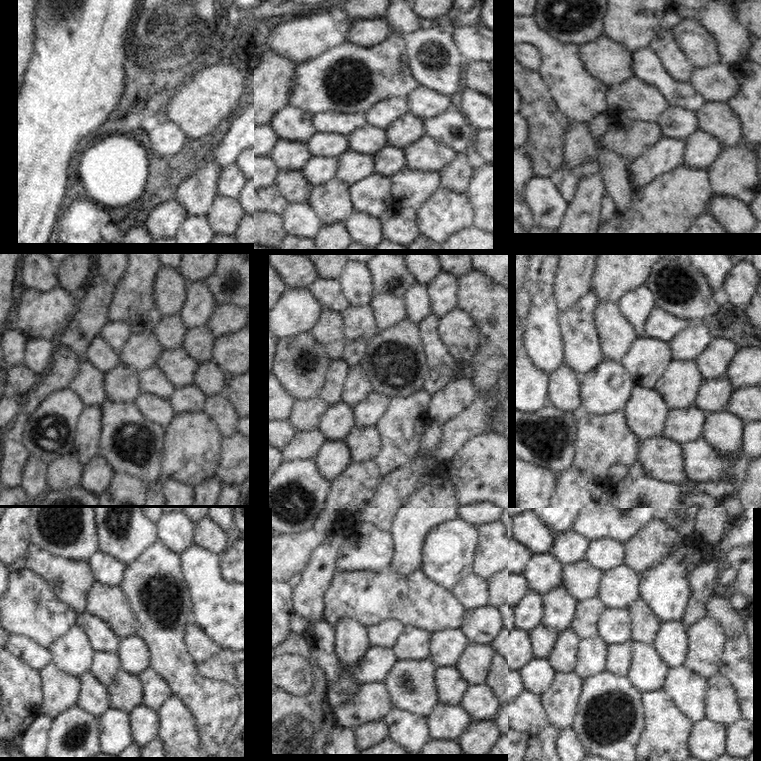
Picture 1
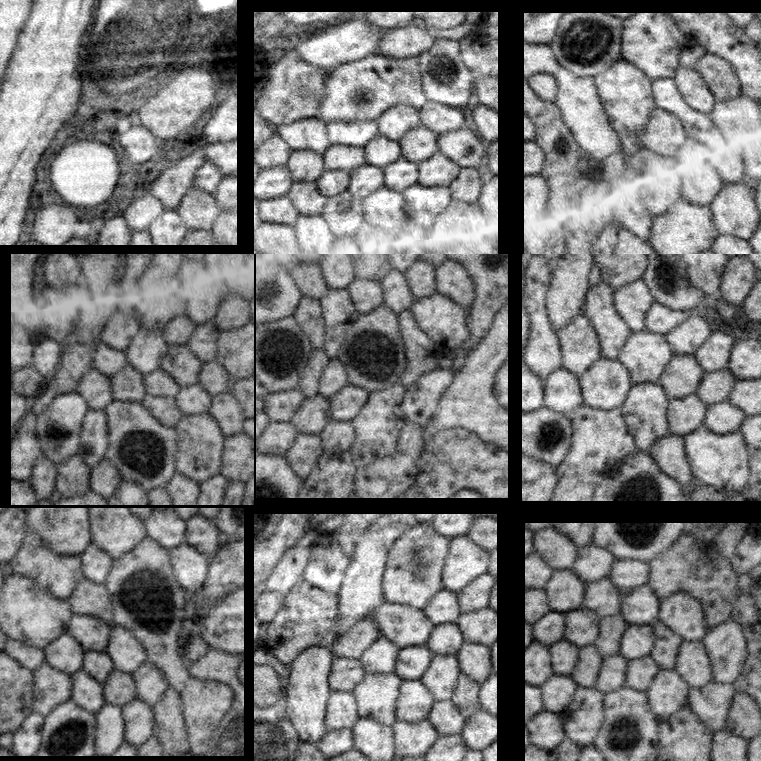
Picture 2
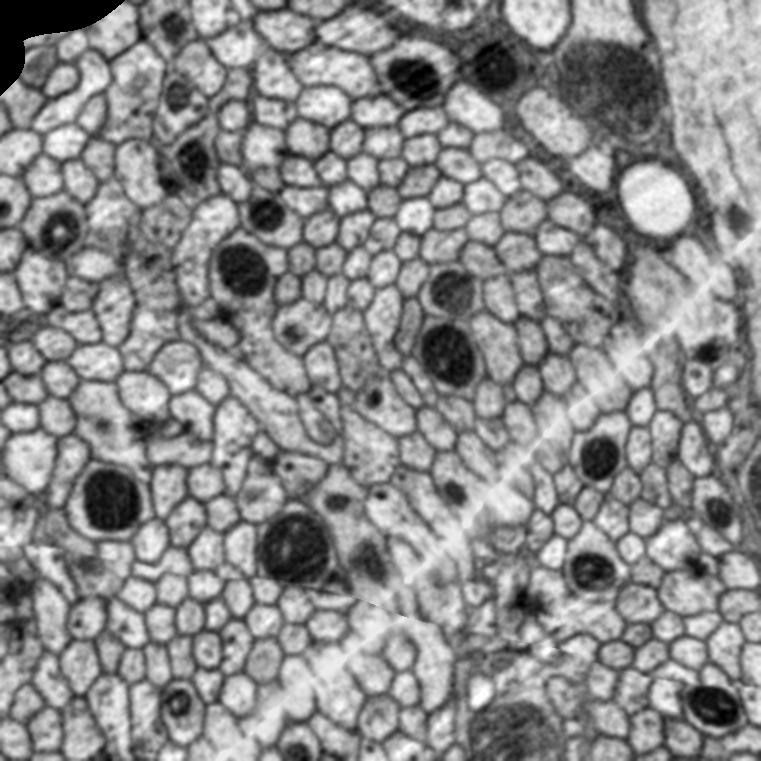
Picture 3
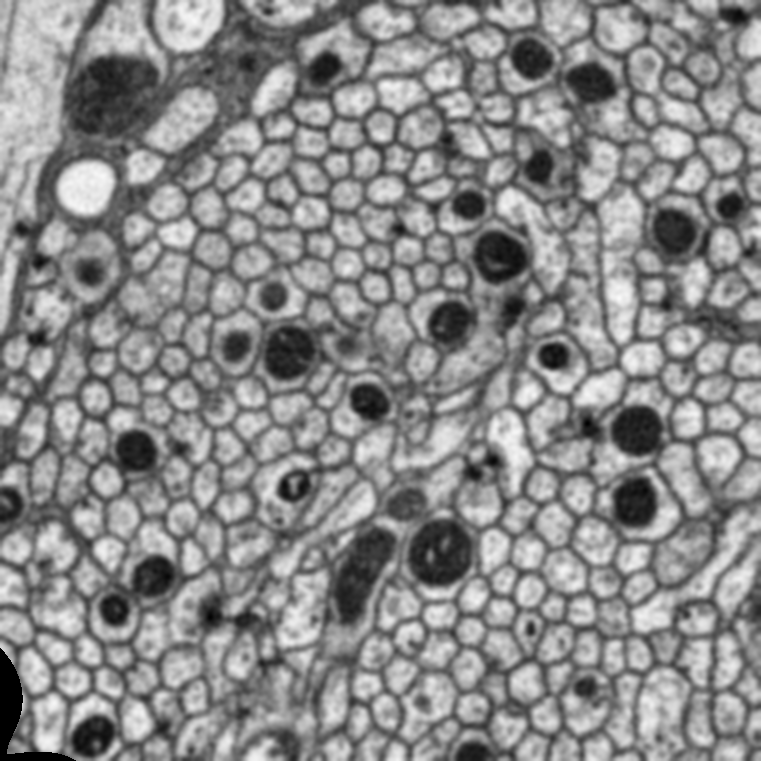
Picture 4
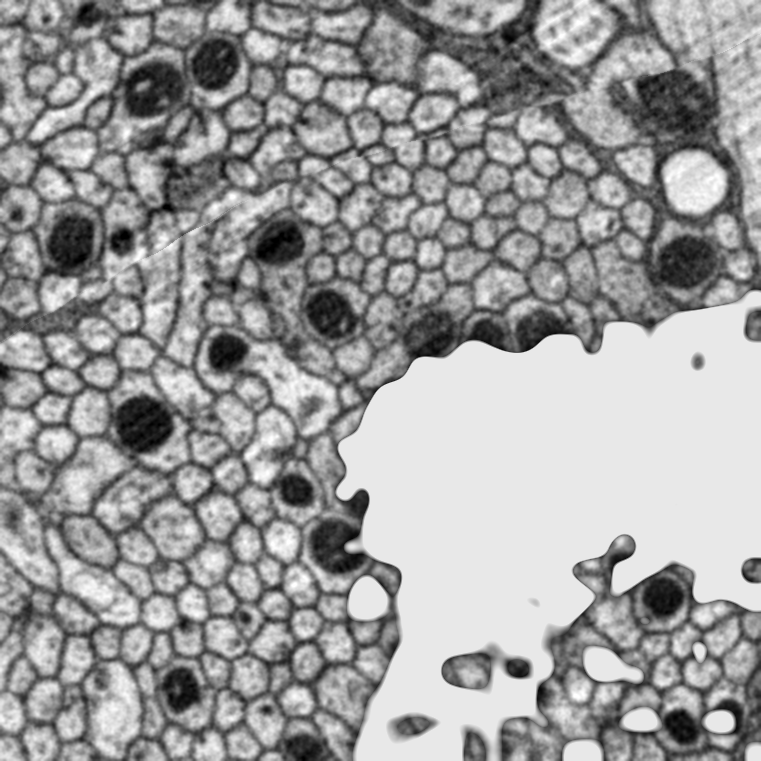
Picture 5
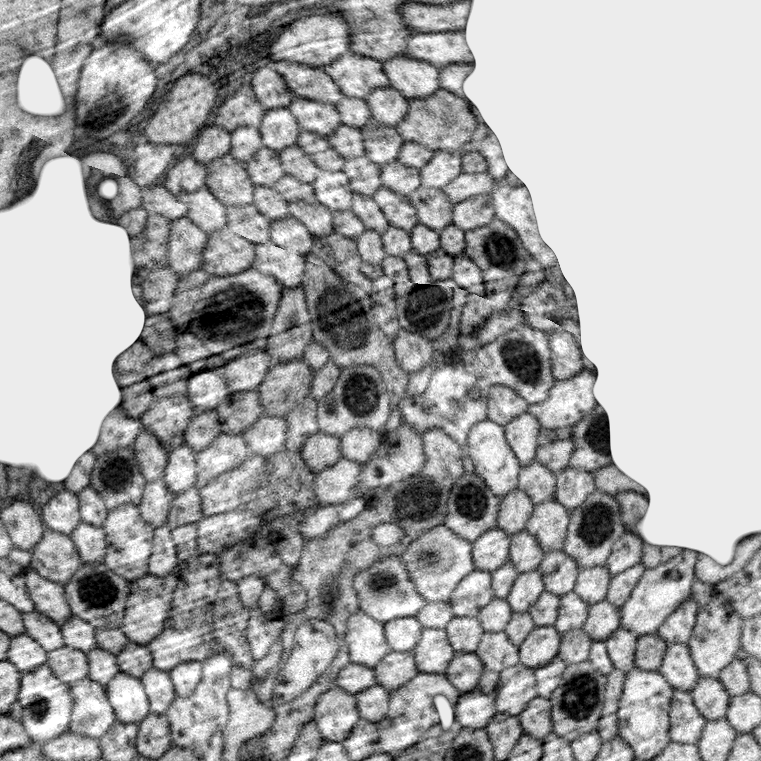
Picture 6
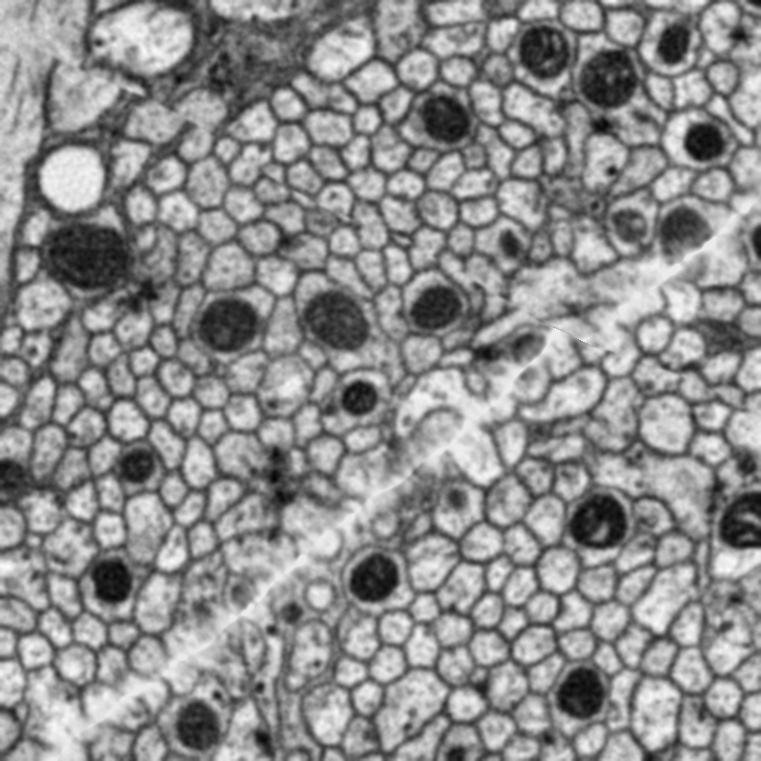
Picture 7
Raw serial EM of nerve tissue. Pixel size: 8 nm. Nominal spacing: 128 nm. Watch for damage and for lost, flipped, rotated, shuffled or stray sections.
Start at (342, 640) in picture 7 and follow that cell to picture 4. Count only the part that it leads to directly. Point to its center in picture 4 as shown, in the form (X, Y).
(374, 651)

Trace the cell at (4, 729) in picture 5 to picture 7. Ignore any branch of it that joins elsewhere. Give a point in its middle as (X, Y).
(757, 711)

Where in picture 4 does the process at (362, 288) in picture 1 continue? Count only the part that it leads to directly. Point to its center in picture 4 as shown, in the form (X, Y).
(346, 265)

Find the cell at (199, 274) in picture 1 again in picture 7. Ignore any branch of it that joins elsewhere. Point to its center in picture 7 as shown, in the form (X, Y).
(213, 226)

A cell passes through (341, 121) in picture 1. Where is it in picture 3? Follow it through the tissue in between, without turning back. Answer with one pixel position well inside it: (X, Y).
(376, 112)

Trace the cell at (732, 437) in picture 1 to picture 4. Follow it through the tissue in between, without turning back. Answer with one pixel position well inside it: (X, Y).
(722, 418)

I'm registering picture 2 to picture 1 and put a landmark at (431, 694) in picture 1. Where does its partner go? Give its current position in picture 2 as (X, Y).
(394, 709)

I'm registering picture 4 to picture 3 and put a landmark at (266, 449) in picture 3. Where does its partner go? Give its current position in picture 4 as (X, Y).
(476, 452)

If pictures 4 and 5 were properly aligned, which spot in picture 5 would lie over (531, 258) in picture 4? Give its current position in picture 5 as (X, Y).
(245, 251)

